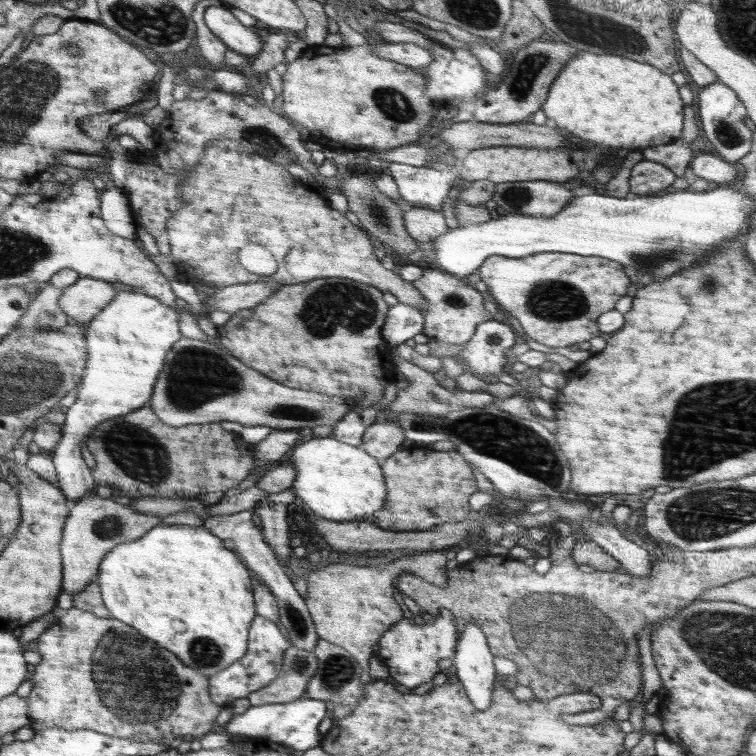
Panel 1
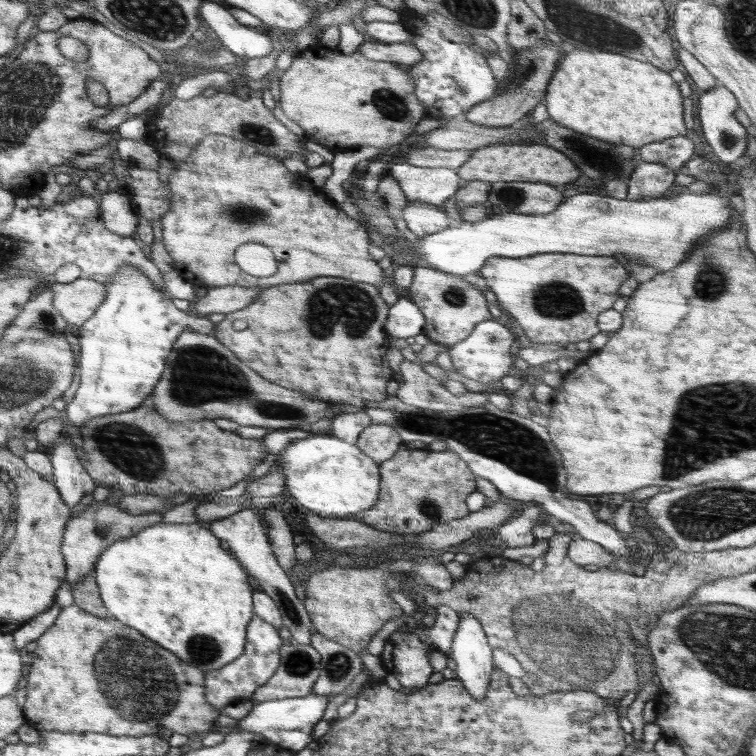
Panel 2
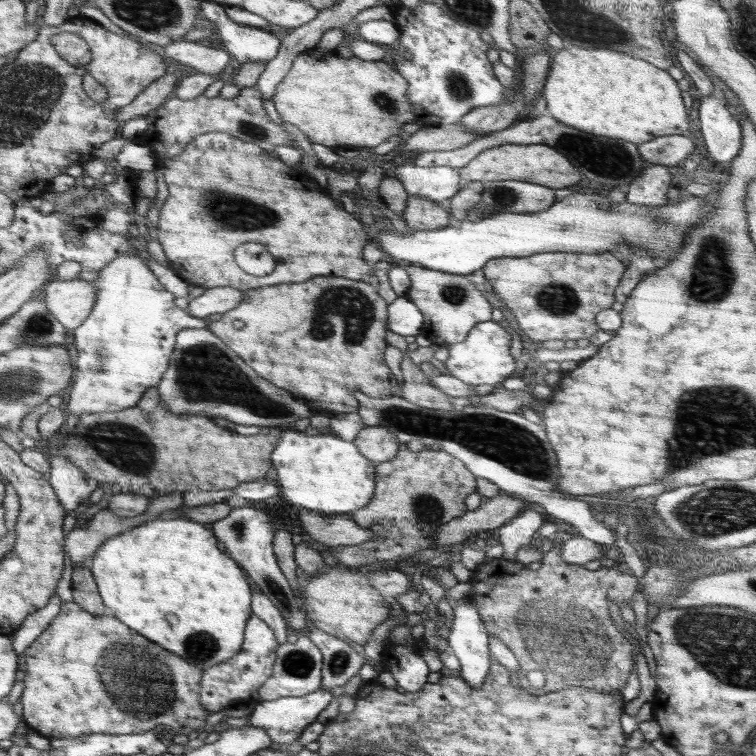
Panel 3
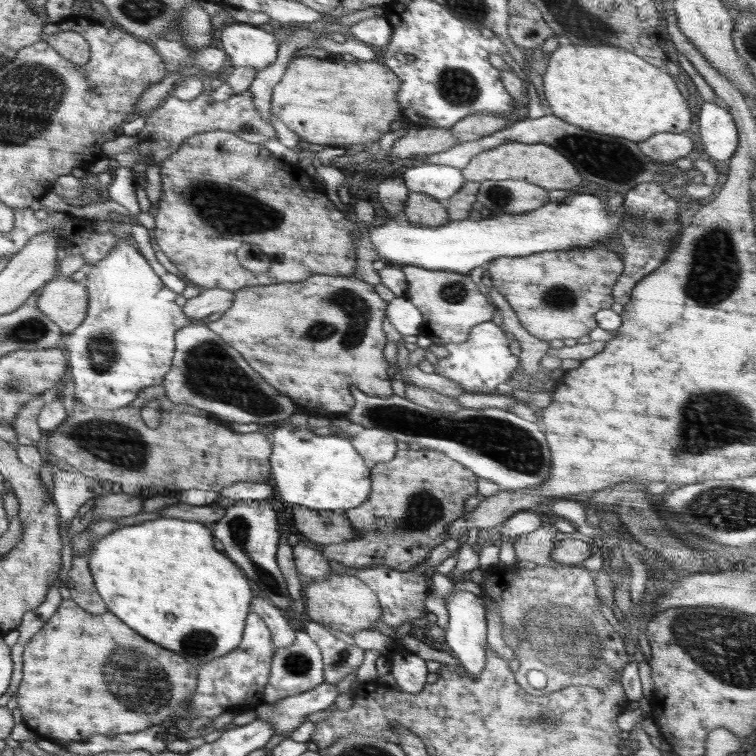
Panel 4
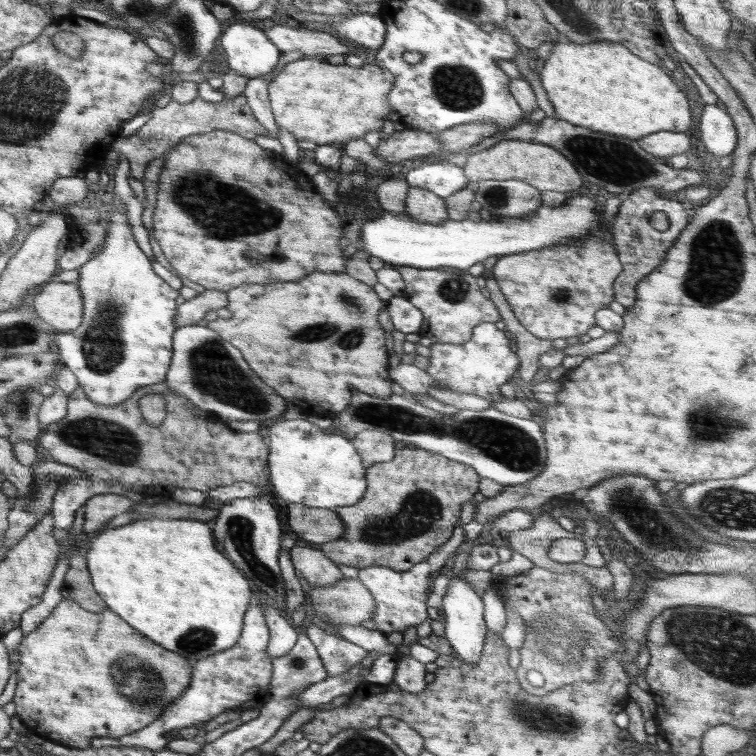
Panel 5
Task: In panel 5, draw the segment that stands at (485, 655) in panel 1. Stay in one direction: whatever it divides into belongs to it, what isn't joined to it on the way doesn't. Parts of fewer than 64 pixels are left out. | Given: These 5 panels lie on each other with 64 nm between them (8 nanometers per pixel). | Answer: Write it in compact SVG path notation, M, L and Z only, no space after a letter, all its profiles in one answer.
M454 575L443 598L442 616L445 617L445 639L450 643L454 655L465 664L475 664L479 661L485 643L487 627L483 617L484 605L482 599L470 587L462 575Z

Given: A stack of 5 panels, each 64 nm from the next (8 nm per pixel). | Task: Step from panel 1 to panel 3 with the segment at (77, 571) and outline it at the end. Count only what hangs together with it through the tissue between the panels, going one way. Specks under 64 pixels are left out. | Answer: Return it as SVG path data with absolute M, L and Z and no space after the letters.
M173 493L172 495L156 497L156 499L150 500L148 509L143 514L134 516L132 518L120 518L119 515L112 514L110 509L101 508L100 512L96 512L90 520L86 520L82 526L74 526L67 536L67 550L70 561L72 561L73 569L76 569L78 565L92 559L100 550L101 546L111 538L123 534L124 531L132 530L138 526L142 526L145 523L153 522L160 518L161 513L173 511L184 505L184 499L181 493Z

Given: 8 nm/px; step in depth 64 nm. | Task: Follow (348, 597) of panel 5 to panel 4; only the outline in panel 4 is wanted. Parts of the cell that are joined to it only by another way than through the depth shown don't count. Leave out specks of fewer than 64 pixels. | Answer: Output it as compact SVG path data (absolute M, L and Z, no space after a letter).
M332 573L328 578L312 581L304 594L306 596L305 620L317 623L321 627L326 625L328 628L340 630L344 634L354 635L358 631L372 629L381 619L378 597L354 573Z

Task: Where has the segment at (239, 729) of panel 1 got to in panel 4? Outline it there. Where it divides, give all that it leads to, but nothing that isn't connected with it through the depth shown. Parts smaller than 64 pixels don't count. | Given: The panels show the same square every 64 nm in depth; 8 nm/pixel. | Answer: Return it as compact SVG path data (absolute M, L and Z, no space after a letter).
M323 682L312 690L287 696L275 703L263 703L255 708L257 718L269 722L275 734L290 734L305 722L305 716L327 709L338 696L336 682Z

